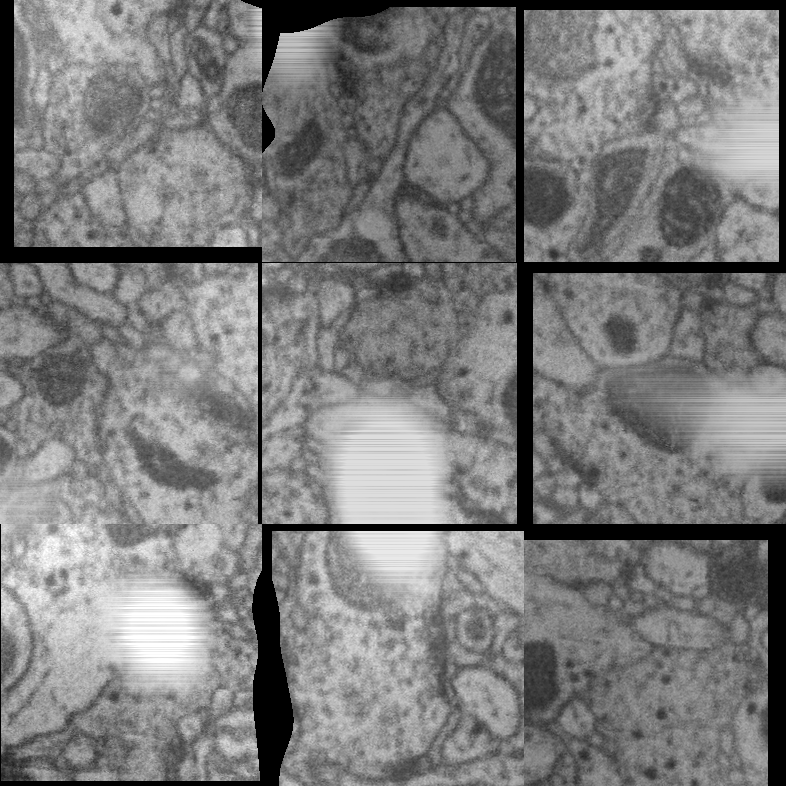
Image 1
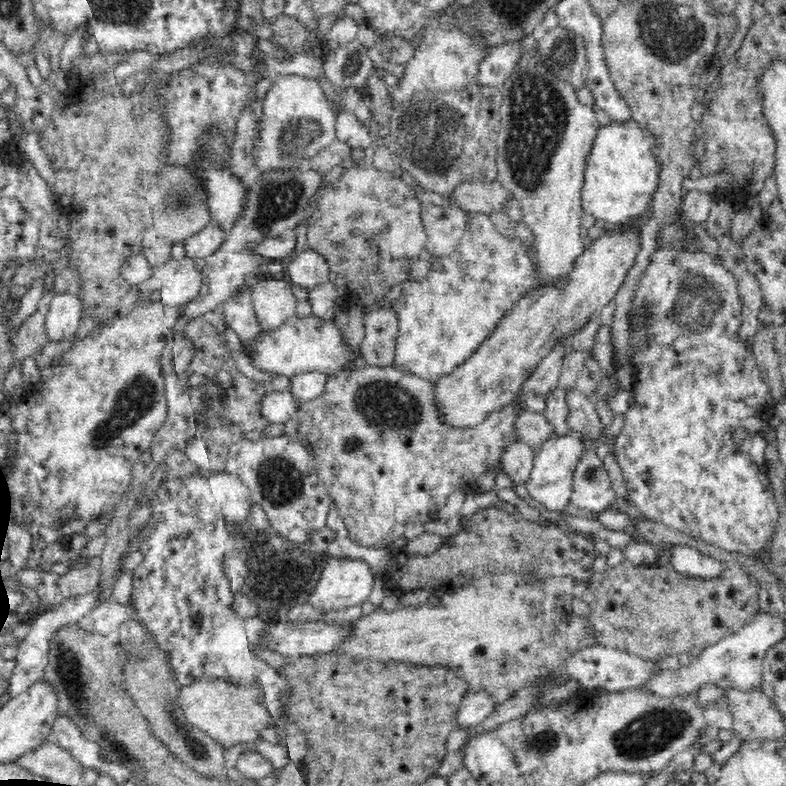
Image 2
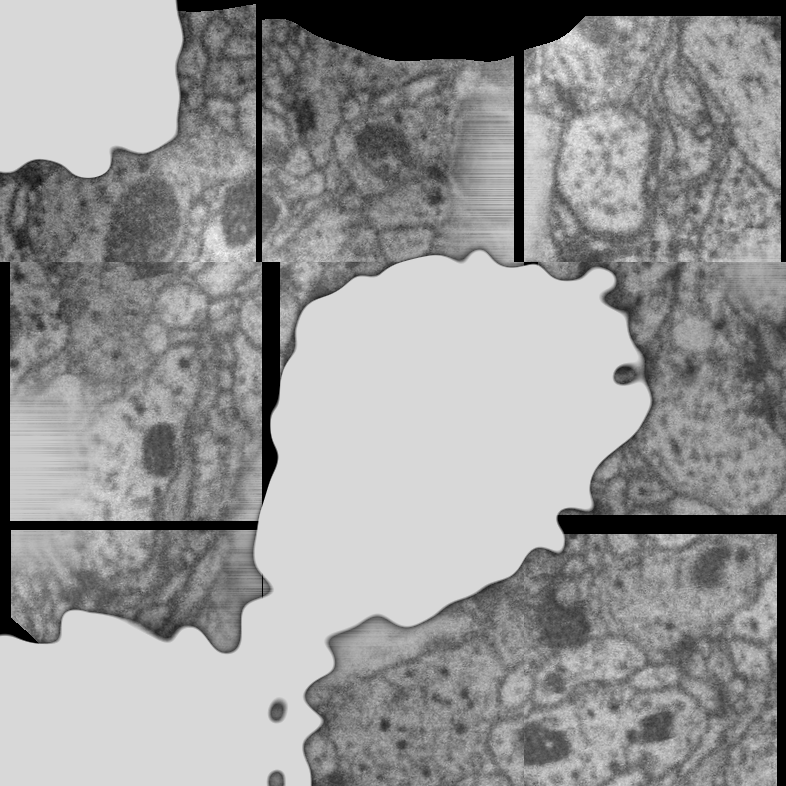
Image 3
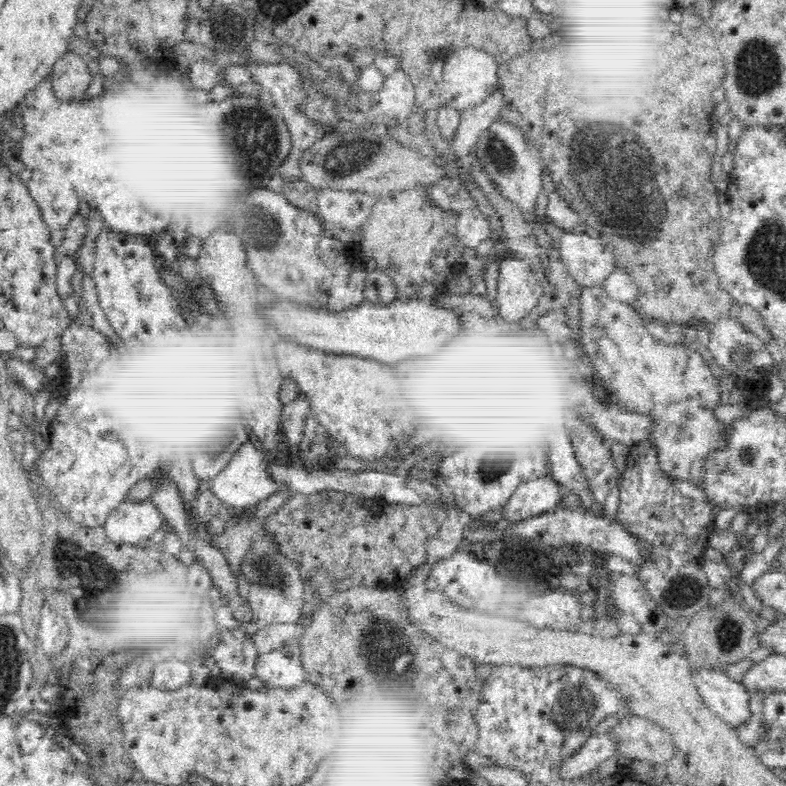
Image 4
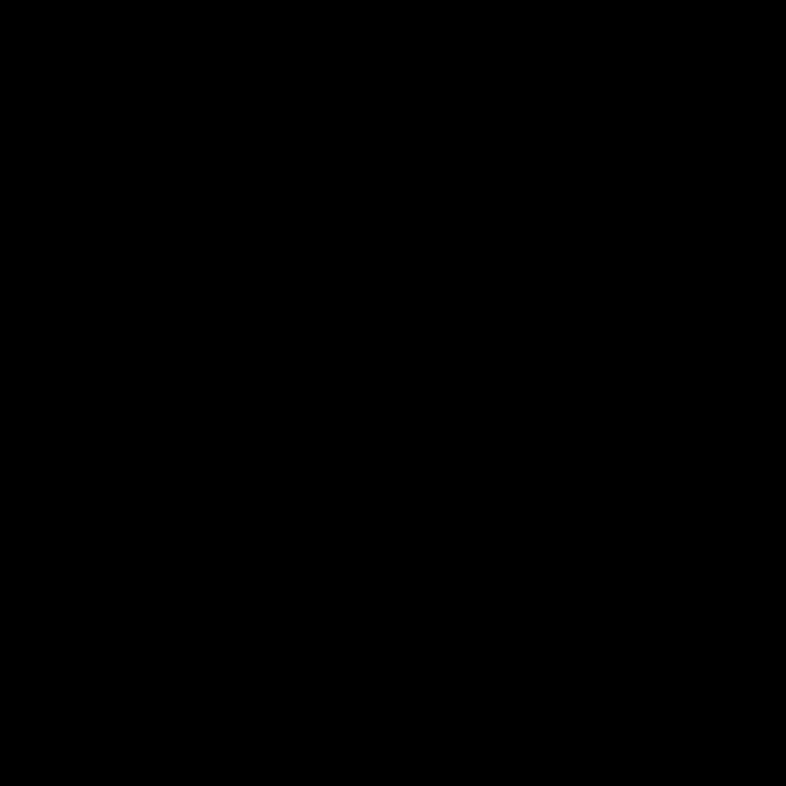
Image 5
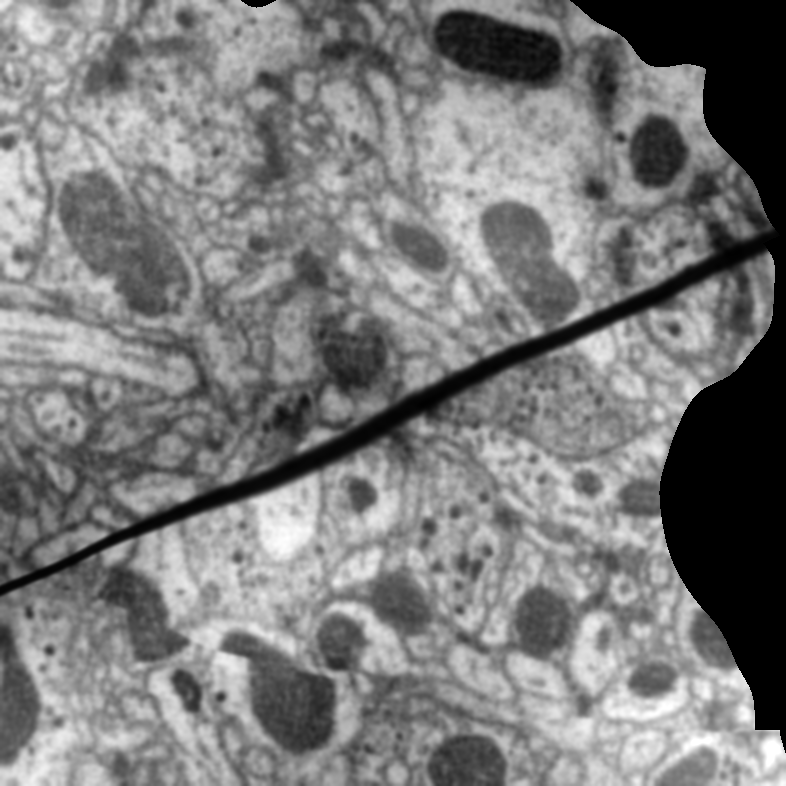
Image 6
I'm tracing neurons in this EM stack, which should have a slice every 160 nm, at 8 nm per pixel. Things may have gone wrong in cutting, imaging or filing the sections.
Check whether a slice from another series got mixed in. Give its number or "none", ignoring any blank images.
none

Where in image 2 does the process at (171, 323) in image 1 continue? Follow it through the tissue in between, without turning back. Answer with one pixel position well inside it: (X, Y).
(64, 310)

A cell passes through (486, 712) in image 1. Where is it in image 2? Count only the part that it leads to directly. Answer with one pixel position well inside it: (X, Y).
(550, 479)

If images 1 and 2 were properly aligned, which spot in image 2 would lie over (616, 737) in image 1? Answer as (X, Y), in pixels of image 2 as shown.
(417, 741)

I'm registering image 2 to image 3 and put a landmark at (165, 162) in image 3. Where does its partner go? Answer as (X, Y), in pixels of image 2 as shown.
(208, 134)

